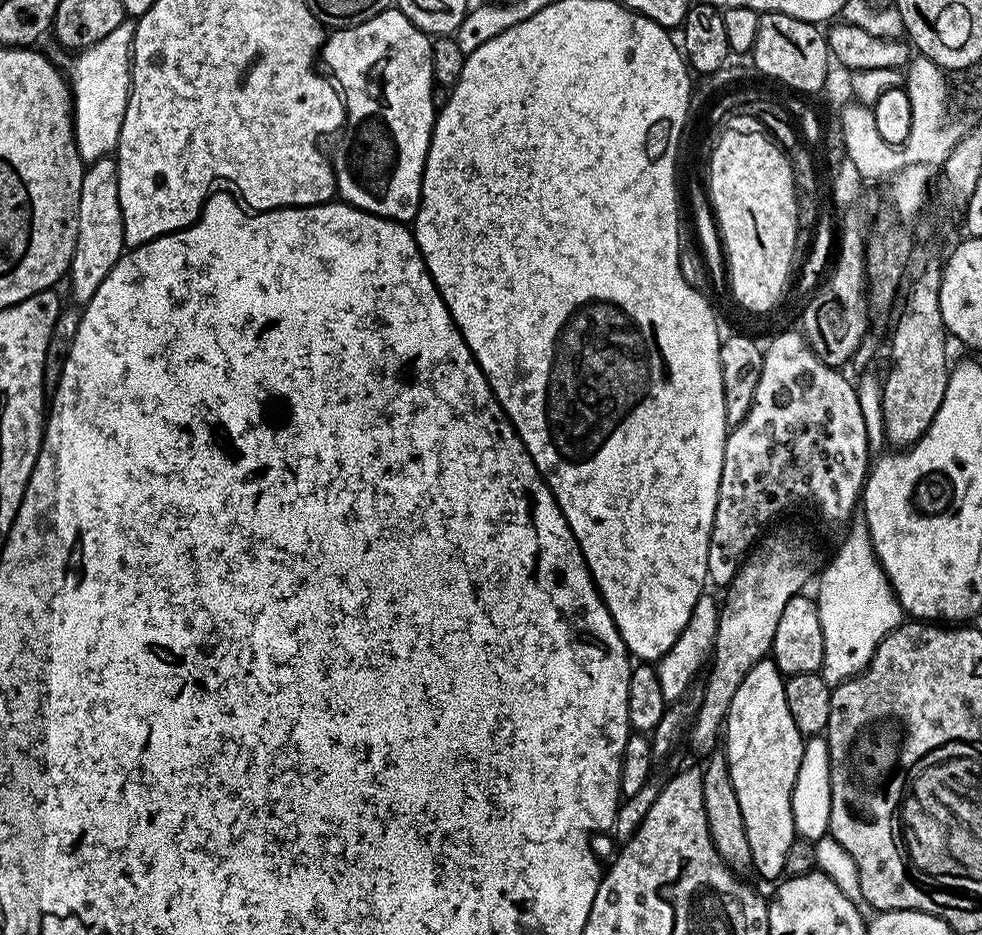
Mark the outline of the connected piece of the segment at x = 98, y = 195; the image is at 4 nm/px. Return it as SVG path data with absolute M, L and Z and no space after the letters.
M103 156L85 167L82 190L78 194L76 241L66 273L66 284L68 280L77 305L86 305L94 298L98 286L106 282L106 274L114 270L125 251L122 206L118 202L118 166L112 156Z

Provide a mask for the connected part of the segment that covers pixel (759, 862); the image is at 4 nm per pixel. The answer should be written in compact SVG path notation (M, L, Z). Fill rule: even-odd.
M771 658L757 662L742 678L734 702L730 702L726 727L722 733L722 748L728 757L730 782L734 782L734 794L738 794L738 806L742 806L742 822L746 822L746 838L750 842L752 868L764 880L776 882L785 875L786 854L796 841L796 827L792 813L792 791L798 778L798 766L802 762L805 737L801 736L794 718L790 718L790 706L786 706L785 677L776 669Z

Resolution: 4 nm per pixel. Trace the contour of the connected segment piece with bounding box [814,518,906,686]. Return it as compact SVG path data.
M863 518L851 521L848 533L840 544L840 549L832 556L832 561L819 573L820 589L814 592L814 599L818 606L818 622L822 622L822 638L824 639L824 667L822 675L825 682L830 686L841 684L843 680L849 680L857 676L864 667L872 661L882 638L890 634L896 627L905 623L906 613L898 602L892 583L888 581L888 575L884 567L880 565L879 558L870 538L868 524Z

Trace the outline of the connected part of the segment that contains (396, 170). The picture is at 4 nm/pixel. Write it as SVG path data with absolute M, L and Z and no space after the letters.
M393 6L380 12L374 18L370 18L361 24L355 24L349 28L337 28L325 39L322 49L322 60L328 63L331 79L338 85L339 91L344 97L344 126L342 137L344 144L337 146L333 152L330 152L334 178L336 179L336 190L339 199L345 204L352 204L364 212L372 212L376 216L384 216L387 220L399 220L401 222L415 221L416 212L420 208L420 187L424 177L424 163L428 147L432 141L432 125L436 122L437 105L432 105L432 88L434 81L432 79L432 40L429 33L424 32L406 14L402 14L399 8Z

